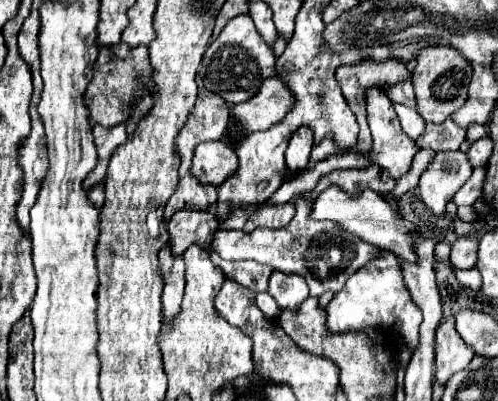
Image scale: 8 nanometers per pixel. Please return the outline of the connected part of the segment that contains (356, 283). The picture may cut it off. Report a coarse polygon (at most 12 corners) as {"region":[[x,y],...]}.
{"region":[[379,252],[325,308],[333,334],[383,326],[413,352],[419,308],[395,254]]}

